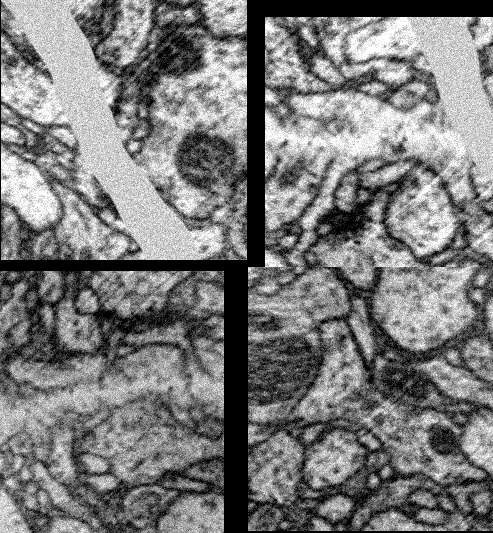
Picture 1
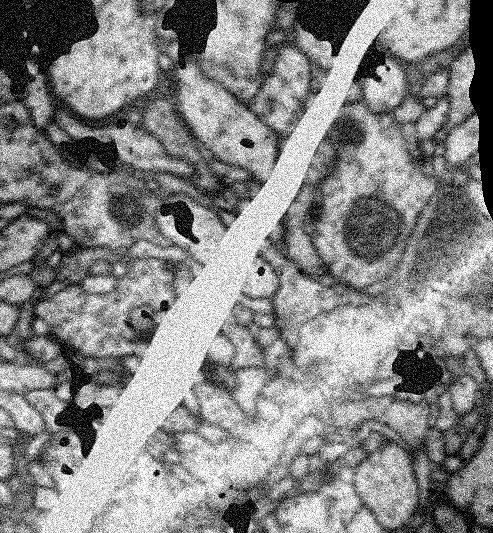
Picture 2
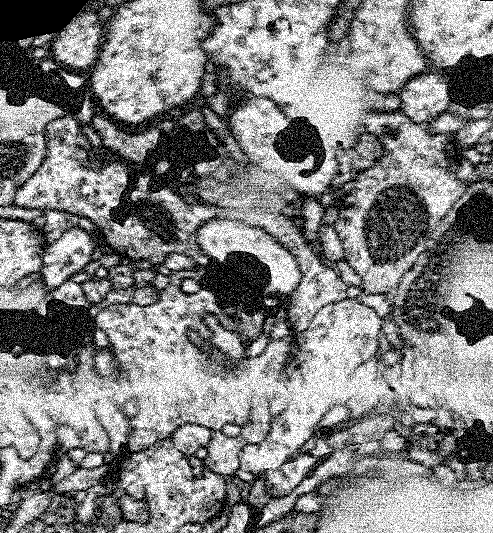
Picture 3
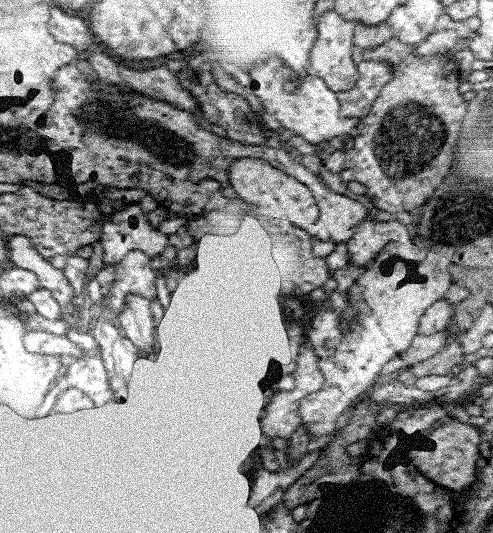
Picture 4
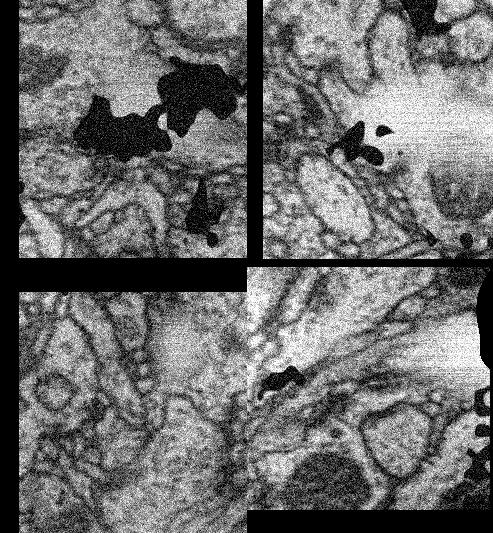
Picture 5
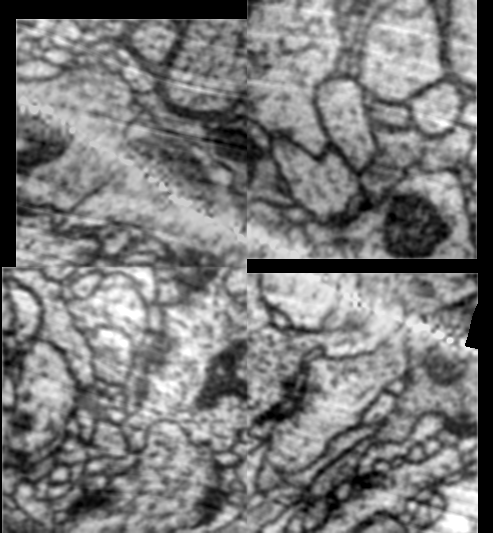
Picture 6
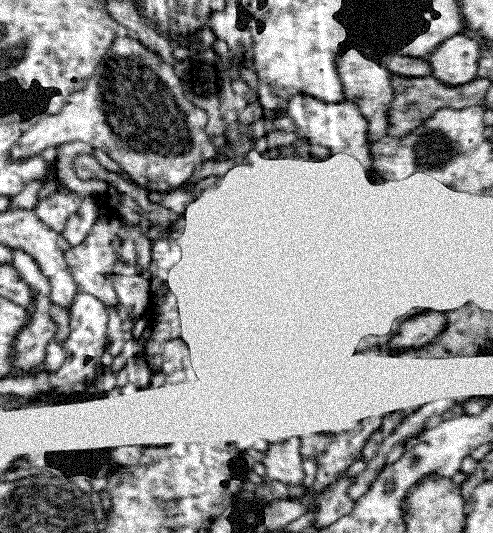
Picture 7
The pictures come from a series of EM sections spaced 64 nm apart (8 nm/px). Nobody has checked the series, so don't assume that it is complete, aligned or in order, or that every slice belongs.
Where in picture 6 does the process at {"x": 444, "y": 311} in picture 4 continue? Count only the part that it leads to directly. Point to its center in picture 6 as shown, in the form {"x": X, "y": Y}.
{"x": 381, "y": 408}

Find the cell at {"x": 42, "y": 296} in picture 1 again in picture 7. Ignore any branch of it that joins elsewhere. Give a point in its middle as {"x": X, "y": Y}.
{"x": 133, "y": 290}

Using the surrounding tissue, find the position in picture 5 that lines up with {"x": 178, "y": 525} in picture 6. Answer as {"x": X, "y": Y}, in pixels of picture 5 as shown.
{"x": 195, "y": 503}

